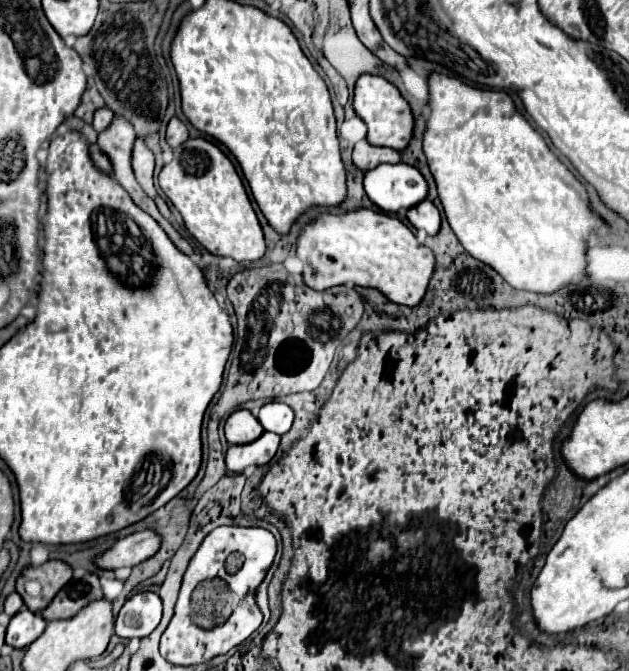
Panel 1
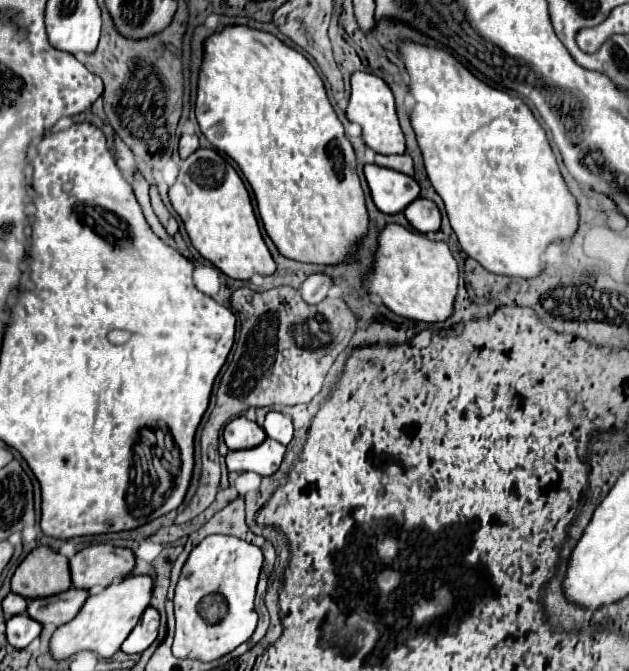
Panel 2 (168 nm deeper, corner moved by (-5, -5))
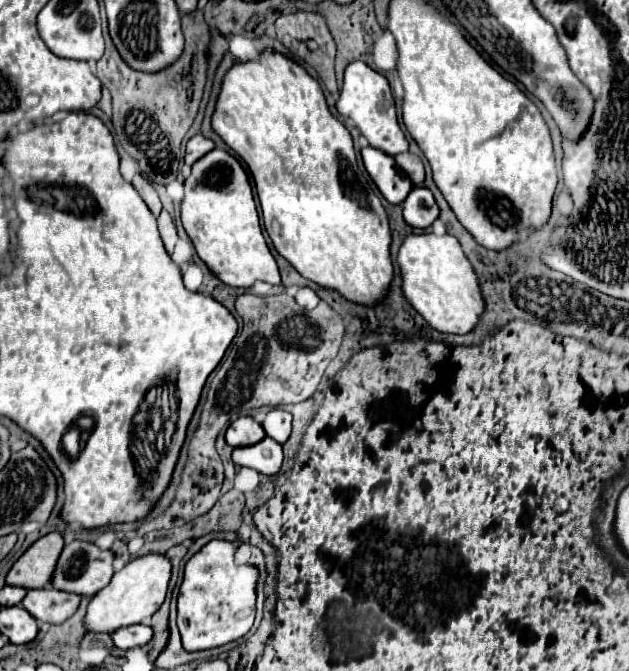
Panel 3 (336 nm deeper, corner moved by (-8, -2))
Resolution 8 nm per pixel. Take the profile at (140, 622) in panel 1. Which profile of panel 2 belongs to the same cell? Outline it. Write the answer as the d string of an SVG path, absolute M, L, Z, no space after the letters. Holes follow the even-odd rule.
M149 607L143 613L143 619L137 623L137 627L131 631L131 635L123 641L121 651L129 655L143 653L157 639L157 629L159 629L159 613L153 607Z

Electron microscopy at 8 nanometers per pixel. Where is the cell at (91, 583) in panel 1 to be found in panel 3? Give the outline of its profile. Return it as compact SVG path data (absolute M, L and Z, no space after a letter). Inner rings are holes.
M48 588L48 590L28 590L22 604L36 620L48 624L62 624L78 610L80 600L82 596L78 594Z

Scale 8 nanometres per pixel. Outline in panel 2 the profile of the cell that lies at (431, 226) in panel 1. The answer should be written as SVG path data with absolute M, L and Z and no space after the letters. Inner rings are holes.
M417 197L409 207L405 207L405 217L411 223L411 227L417 229L419 233L435 233L439 231L441 225L437 205L423 197Z

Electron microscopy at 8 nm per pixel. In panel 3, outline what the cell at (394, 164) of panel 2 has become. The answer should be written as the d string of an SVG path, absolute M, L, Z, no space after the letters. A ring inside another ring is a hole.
M404 152L404 154L394 156L394 160L410 176L410 180L416 186L422 186L422 182L424 182L424 164L422 164L422 160L418 156L414 156L410 152Z

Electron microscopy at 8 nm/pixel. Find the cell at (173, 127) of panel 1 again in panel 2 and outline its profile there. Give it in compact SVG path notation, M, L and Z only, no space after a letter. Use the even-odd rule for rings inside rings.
M183 135L181 137L181 141L179 141L179 155L181 155L181 159L187 159L197 149L199 149L197 135Z

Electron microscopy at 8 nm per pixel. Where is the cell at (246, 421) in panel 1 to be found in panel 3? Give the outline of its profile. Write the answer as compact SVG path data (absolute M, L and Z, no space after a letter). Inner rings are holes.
M240 416L238 420L234 420L234 424L228 426L226 430L226 442L232 448L238 446L252 446L256 442L260 442L266 436L264 428L250 416Z

